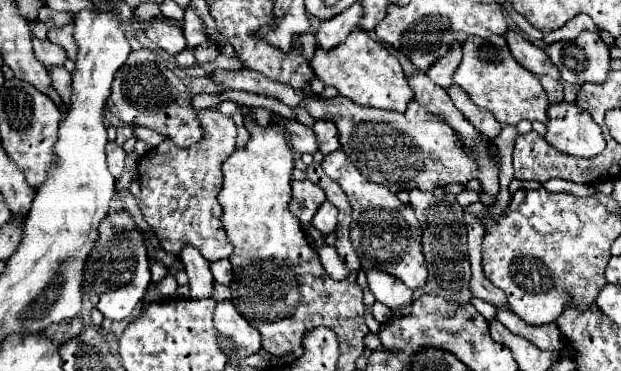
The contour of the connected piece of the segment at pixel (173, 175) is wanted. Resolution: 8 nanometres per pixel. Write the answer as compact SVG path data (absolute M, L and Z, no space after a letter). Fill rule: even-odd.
M199 110L197 118L205 130L201 142L191 148L177 148L171 140L165 140L139 158L141 192L137 202L167 254L179 256L179 246L189 244L197 248L205 260L215 262L229 258L233 252L233 246L221 226L221 206L217 202L217 194L223 184L221 164L235 150L237 126L229 116L213 110Z

